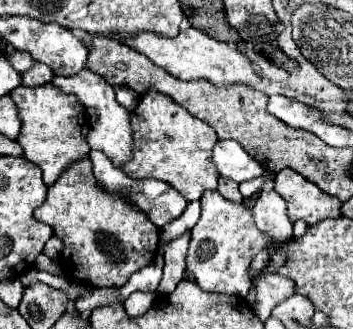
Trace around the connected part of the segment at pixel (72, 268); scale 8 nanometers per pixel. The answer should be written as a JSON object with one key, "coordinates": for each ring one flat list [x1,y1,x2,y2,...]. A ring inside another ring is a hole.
{"coordinates":[[84,155,74,165,70,165,54,185,48,187,48,195,42,207,34,211,34,217,52,227,54,235,62,239,64,249,60,253,60,267,64,275,72,281,80,281,92,287,122,287,132,273,146,267,158,251,158,233,160,229,134,207,122,193,108,193,96,179,90,167,90,157]]}

